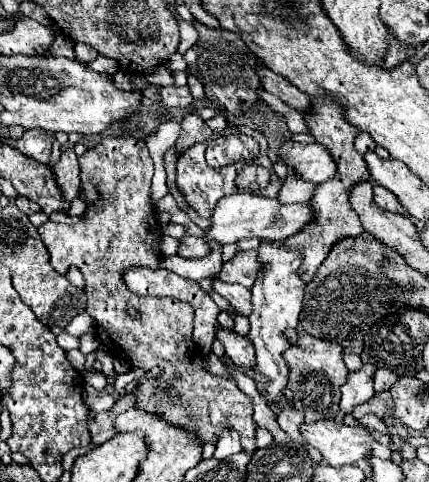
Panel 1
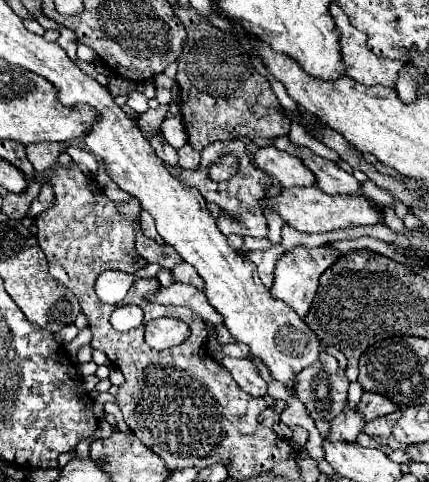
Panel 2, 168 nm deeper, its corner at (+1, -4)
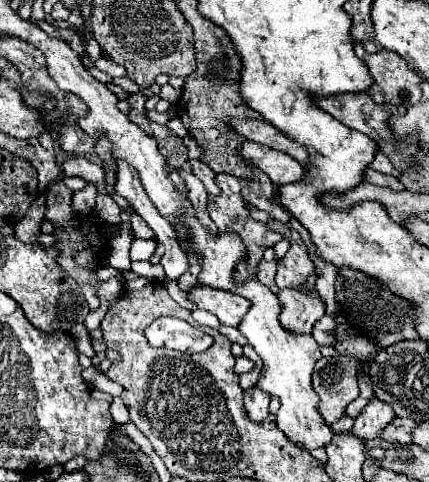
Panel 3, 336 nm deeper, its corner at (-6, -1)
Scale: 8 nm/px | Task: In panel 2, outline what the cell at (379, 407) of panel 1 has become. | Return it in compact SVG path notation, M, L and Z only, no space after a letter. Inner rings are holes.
M394 411L386 417L380 417L380 419L374 419L374 421L368 421L364 425L364 433L370 435L370 437L390 437L392 435L392 427L394 423L400 419L400 411Z

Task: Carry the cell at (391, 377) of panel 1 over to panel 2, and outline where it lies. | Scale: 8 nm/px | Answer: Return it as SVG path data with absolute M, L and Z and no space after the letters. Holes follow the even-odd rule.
M364 393L358 403L358 413L364 417L364 421L388 415L392 411L396 411L396 405L378 393Z

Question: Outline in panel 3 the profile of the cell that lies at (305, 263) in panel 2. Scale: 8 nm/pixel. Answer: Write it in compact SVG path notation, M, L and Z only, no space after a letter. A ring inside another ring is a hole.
M311 274L307 276L305 290L283 288L277 292L283 304L283 312L279 316L283 328L291 332L311 332L313 324L325 314L325 304L315 290L315 282L317 282L317 274Z

